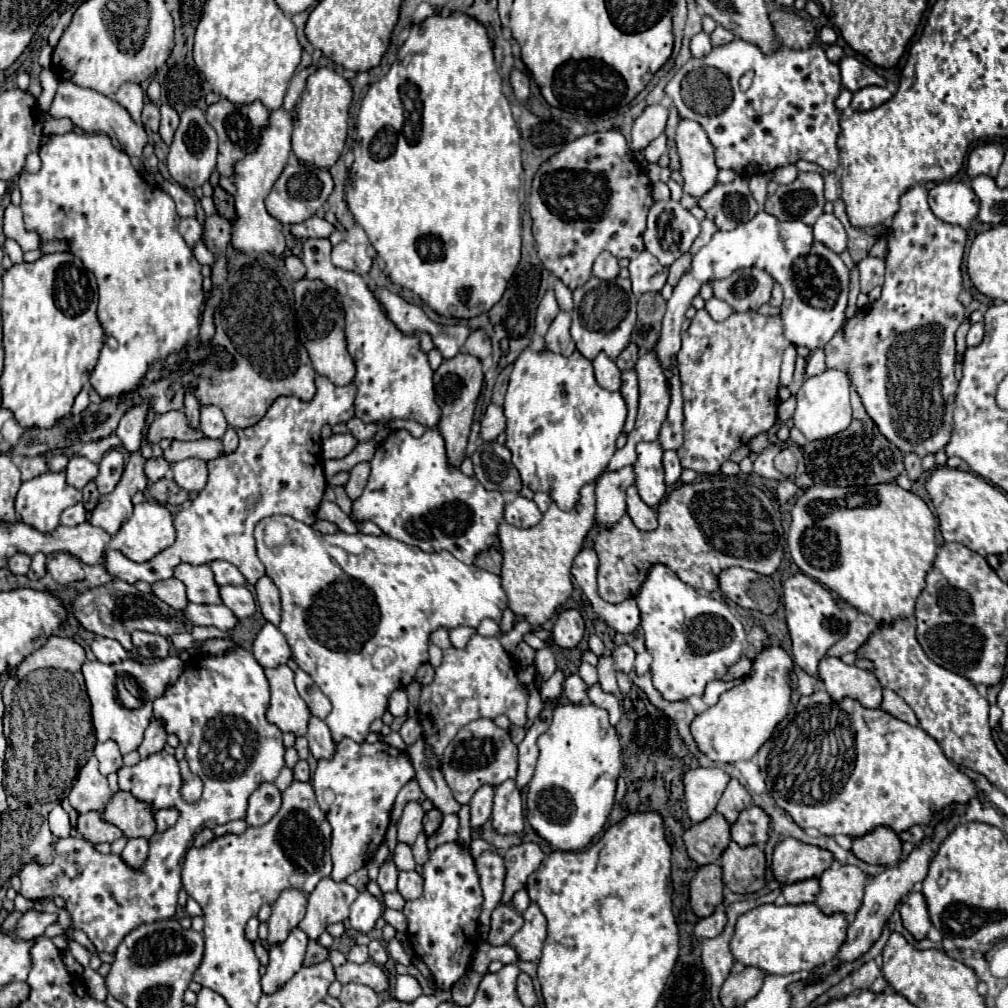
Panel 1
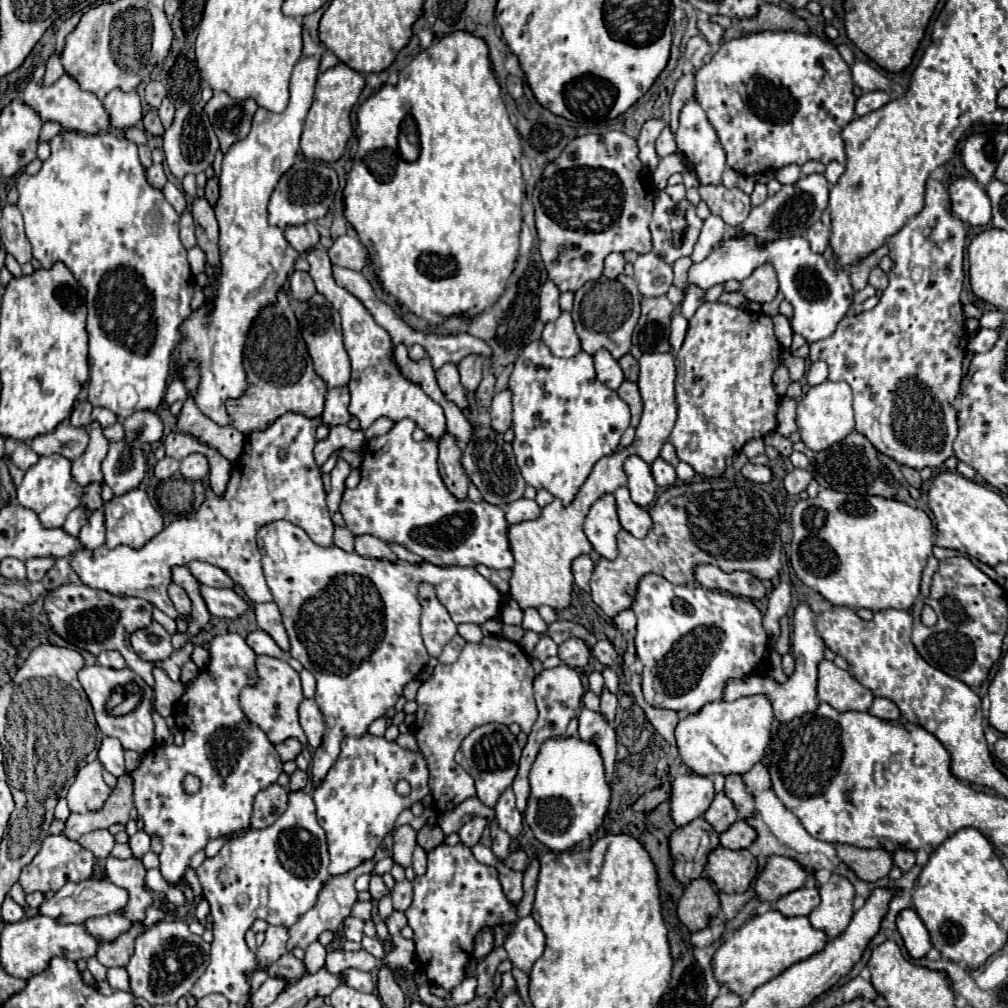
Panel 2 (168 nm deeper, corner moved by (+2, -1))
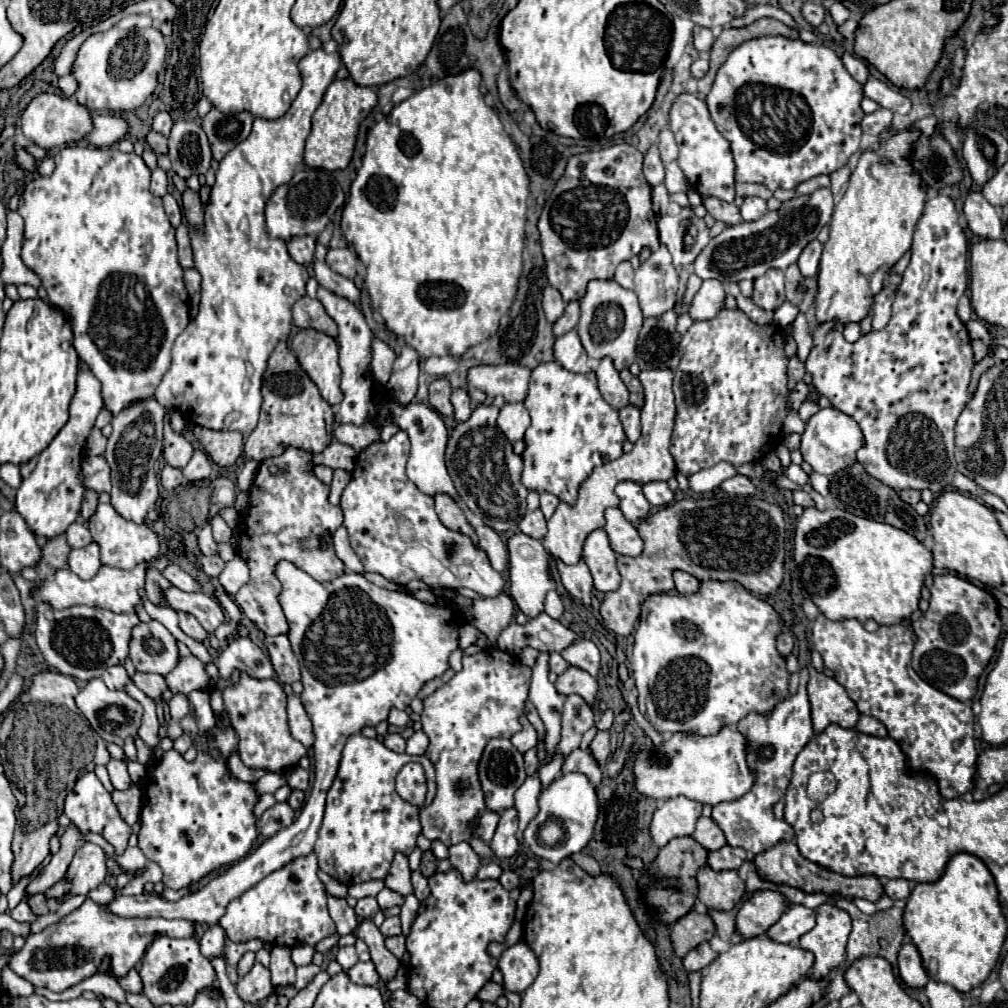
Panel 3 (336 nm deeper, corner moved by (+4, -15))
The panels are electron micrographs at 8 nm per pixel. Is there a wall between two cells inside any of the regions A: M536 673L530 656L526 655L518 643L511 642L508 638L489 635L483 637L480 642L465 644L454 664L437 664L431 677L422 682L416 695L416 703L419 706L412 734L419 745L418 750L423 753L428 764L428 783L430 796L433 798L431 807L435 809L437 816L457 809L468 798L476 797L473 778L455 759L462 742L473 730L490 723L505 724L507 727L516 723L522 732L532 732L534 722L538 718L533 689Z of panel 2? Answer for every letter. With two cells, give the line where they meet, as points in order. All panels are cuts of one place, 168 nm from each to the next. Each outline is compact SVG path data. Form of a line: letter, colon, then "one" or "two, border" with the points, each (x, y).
A: one

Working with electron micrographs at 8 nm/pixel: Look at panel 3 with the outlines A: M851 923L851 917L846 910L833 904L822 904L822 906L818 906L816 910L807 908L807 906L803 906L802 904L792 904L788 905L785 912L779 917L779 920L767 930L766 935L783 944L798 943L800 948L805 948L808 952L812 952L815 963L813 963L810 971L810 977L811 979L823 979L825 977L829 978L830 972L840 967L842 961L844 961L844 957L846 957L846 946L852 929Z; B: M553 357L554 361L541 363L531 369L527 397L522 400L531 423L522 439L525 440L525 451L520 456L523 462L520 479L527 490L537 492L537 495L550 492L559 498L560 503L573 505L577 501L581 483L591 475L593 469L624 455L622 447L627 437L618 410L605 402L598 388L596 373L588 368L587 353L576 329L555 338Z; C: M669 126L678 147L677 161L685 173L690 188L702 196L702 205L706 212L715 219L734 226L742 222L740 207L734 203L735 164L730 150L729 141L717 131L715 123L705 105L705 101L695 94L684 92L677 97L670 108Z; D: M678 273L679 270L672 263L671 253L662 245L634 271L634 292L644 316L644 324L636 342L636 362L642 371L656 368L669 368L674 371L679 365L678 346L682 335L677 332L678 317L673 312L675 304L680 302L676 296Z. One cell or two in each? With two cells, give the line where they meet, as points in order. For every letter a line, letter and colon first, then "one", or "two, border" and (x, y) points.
A: two, border (816, 910), (815, 924), (798, 942)
B: two, border (554, 361), (569, 371), (589, 371)
C: two, border (702, 198), (712, 195), (723, 201), (733, 203)
D: two, border (672, 309), (668, 309), (658, 316), (644, 317)

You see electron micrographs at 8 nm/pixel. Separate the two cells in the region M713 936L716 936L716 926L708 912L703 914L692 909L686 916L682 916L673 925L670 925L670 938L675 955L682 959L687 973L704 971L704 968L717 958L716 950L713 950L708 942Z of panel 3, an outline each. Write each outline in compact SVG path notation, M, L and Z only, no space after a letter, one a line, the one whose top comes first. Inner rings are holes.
M692 909L670 925L670 938L675 955L685 958L693 948L716 936L716 926L708 912L699 913Z
M708 941L702 942L697 948L693 948L687 953L685 958L682 958L683 967L687 970L687 973L704 971L704 968L717 958L716 950L713 950L709 943Z

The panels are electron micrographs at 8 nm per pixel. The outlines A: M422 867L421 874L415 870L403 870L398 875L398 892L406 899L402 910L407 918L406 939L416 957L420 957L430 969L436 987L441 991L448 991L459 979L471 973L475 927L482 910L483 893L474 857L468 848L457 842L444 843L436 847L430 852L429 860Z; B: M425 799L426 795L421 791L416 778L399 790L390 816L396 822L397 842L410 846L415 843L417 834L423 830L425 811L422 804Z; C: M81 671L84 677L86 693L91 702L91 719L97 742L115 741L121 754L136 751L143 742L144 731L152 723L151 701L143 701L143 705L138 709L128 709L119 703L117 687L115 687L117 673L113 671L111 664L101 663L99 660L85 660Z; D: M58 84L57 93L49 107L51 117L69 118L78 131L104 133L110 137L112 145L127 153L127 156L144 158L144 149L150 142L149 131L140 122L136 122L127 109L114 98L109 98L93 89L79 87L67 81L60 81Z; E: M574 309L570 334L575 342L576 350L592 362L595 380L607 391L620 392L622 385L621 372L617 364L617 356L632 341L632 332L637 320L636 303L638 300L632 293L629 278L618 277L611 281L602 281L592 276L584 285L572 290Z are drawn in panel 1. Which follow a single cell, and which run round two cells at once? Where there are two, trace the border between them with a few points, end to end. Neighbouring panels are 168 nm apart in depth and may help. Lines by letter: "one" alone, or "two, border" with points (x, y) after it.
A: two, border (420, 874), (423, 879), (422, 891), (418, 896), (406, 900)
B: two, border (422, 803), (416, 799), (409, 800), (404, 805), (396, 822)
C: one
D: one
E: two, border (592, 361), (601, 351), (614, 361)

